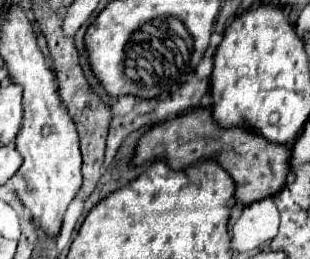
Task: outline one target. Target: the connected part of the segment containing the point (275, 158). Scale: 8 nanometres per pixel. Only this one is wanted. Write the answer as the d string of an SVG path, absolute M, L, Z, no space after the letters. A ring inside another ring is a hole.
M198 107L176 119L162 121L154 125L146 135L142 135L134 155L134 163L142 165L152 159L166 159L172 169L184 169L198 159L214 159L234 179L236 201L240 201L242 205L250 205L260 199L274 197L286 185L292 149L288 145L272 143L266 137L244 127L224 129L214 121L208 107Z

